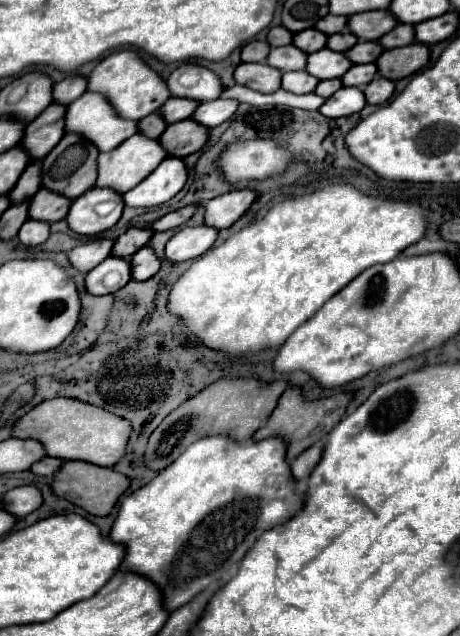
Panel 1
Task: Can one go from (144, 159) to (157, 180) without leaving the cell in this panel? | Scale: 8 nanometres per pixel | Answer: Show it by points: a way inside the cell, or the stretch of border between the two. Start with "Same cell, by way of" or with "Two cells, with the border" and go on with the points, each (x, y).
Two cells, with the border (122, 195), (132, 190), (139, 182), (142, 182), (168, 157)

